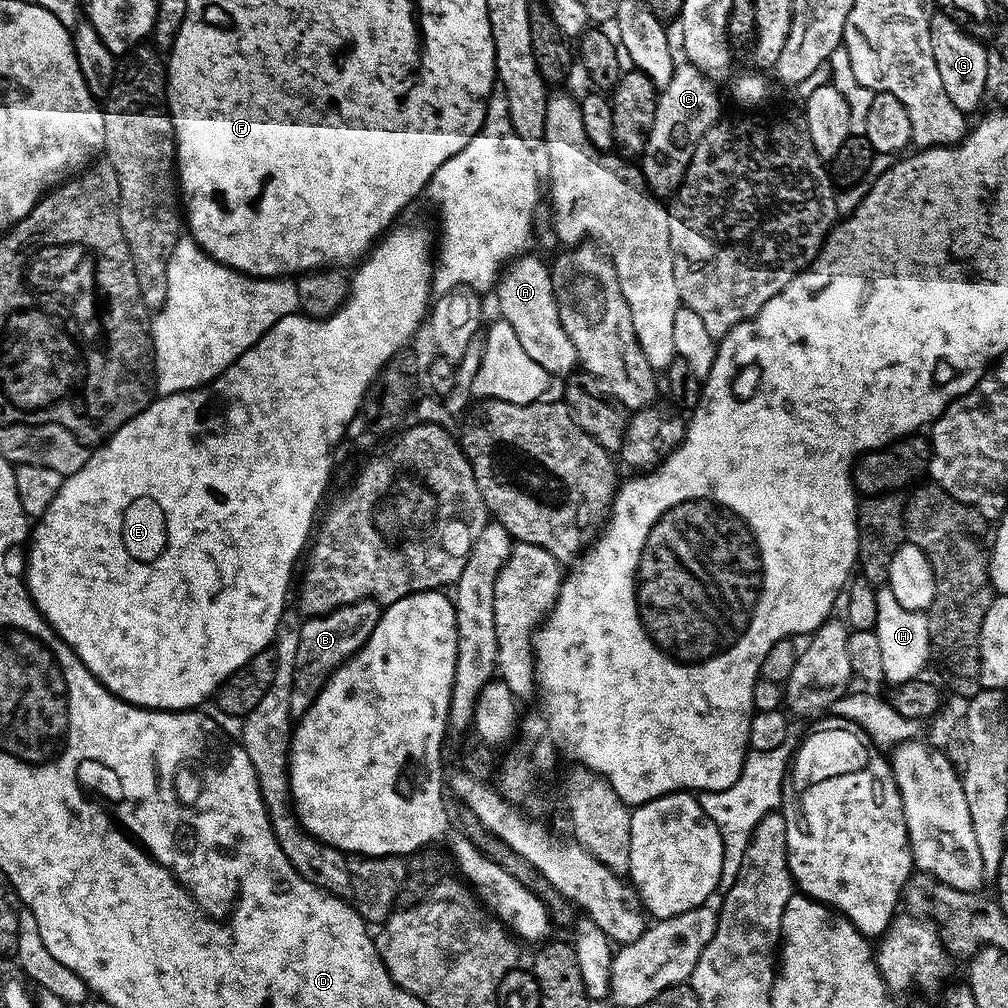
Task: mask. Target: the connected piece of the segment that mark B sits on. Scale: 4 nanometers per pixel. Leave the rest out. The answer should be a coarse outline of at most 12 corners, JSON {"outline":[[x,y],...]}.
{"outline":[[369,598],[301,623],[290,710],[308,711],[333,672],[366,643]]}

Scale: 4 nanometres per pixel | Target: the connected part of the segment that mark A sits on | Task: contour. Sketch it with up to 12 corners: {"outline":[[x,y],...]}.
{"outline":[[517,257],[497,280],[499,315],[549,375],[571,375],[551,269]]}

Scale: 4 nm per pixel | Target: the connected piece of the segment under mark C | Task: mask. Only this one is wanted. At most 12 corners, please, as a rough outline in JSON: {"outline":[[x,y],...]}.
{"outline":[[677,63],[642,157],[652,195],[676,195],[721,119],[711,79]]}

